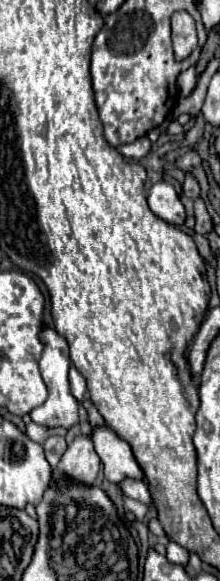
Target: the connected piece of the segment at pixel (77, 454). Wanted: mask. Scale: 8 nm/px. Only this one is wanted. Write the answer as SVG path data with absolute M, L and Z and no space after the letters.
M77 435L73 443L69 443L65 455L55 467L55 479L61 475L69 475L71 479L91 485L101 469L101 459L95 453L91 435Z

